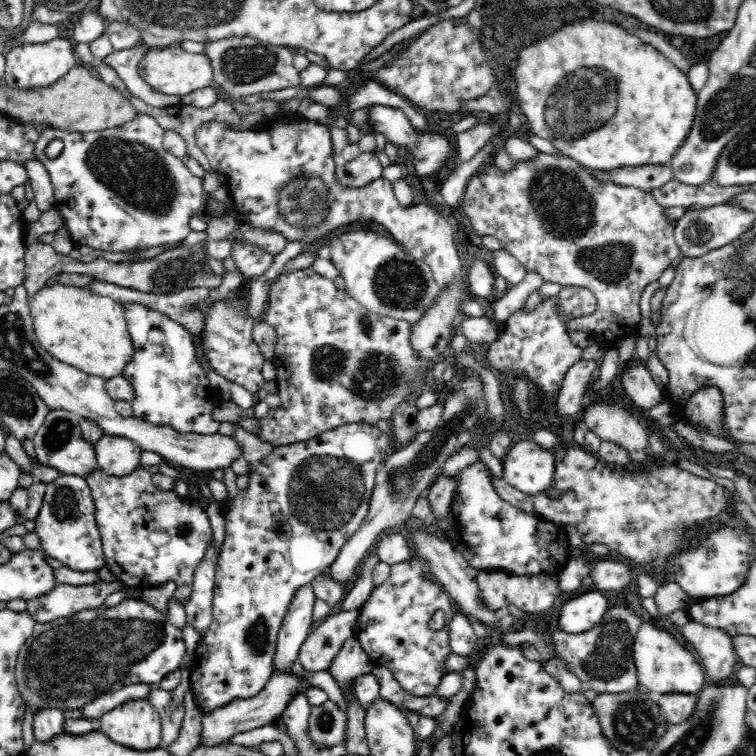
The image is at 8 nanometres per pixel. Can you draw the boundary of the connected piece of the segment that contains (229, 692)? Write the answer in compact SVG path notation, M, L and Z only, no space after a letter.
M352 422L352 424L344 424L335 429L326 430L320 436L304 442L276 447L260 461L254 470L251 470L250 482L246 490L239 490L238 495L232 500L226 498L226 500L219 502L226 514L226 538L220 556L216 560L215 589L212 598L214 622L212 622L208 632L201 638L200 644L195 650L190 669L190 692L193 693L195 704L198 705L203 714L210 714L210 712L214 712L214 710L222 708L222 706L226 706L236 699L248 699L256 696L266 686L266 682L272 678L274 670L276 670L276 667L274 667L274 654L276 654L279 630L282 628L284 616L286 616L286 612L292 604L294 593L301 586L310 584L314 577L327 570L337 560L340 550L349 542L349 539L364 522L375 488L377 471L388 456L388 448L390 448L388 438L389 435L384 434L374 424Z

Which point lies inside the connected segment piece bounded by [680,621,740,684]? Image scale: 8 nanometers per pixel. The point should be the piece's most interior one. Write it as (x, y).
(714, 646)

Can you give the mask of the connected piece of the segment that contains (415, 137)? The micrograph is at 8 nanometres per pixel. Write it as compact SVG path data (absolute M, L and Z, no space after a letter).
M372 104L365 128L373 133L382 133L387 141L391 141L400 146L404 151L414 156L413 165L416 174L420 178L440 172L440 168L444 168L444 166L452 160L452 156L454 156L454 146L450 146L450 142L446 136L438 134L438 132L432 132L432 130L429 129L419 134L419 132L412 127L412 123L408 120L405 112L399 108Z

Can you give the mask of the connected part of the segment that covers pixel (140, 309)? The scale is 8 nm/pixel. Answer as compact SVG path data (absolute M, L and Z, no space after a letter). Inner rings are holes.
M124 303L123 311L134 352L124 365L123 377L132 384L135 395L129 402L133 417L153 425L168 425L177 433L218 433L221 421L212 417L212 408L221 403L214 394L206 371L196 358L196 350L190 331L179 322L142 303ZM152 328L161 328L165 334L161 344L148 339Z

